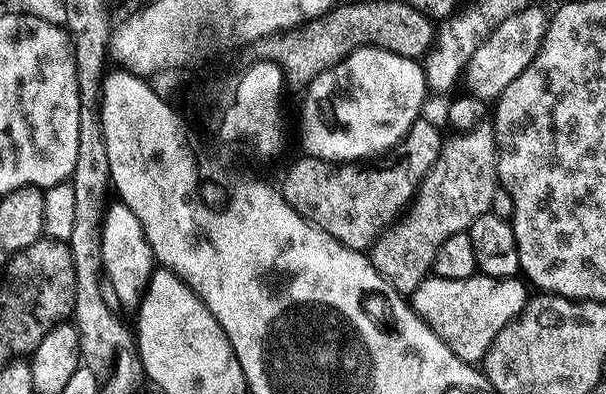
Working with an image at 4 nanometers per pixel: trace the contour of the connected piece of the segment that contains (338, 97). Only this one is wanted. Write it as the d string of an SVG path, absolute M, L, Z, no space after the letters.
M363 46L352 51L335 66L312 78L305 90L308 94L302 99L301 106L307 109L307 144L303 150L315 150L312 158L325 158L336 164L367 160L398 146L421 116L422 110L419 109L429 95L427 78L416 59L397 56L376 46Z

